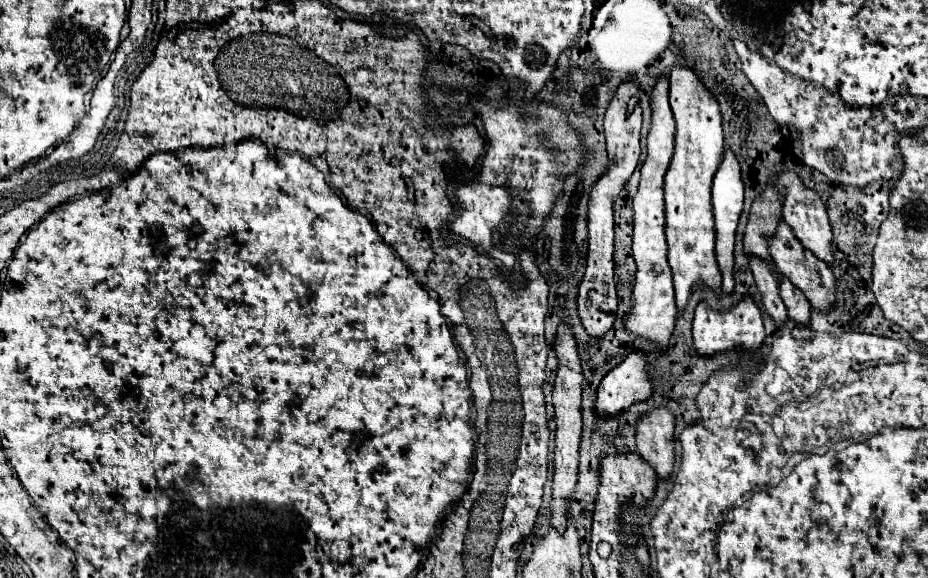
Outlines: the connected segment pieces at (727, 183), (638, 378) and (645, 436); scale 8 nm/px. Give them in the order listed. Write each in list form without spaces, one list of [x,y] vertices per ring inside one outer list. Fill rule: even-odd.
[[[730,148],[724,150],[720,168],[714,174],[712,180],[712,206],[714,206],[714,218],[716,218],[716,260],[720,264],[720,272],[722,272],[722,292],[730,294],[734,290],[734,276],[732,276],[732,266],[734,266],[734,234],[736,234],[736,226],[738,226],[738,218],[742,212],[742,202],[744,202],[744,184],[740,178],[740,164],[734,156],[734,152],[730,152]]]
[[[632,352],[600,382],[594,412],[598,412],[598,416],[616,416],[630,408],[630,404],[650,398],[650,394],[652,386],[646,376],[646,356],[642,352]]]
[[[654,408],[642,416],[636,432],[638,454],[656,468],[660,480],[668,480],[674,468],[674,416],[668,408]]]

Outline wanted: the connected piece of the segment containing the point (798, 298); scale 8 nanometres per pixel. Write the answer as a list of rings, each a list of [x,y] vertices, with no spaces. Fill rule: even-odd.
[[[786,278],[782,280],[780,296],[782,296],[782,302],[786,304],[788,318],[794,320],[796,324],[808,326],[810,324],[810,304],[804,298],[804,294],[794,284],[790,284],[790,280],[786,280]]]

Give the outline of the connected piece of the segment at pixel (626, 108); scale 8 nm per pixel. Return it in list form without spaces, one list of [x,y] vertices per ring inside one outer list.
[[[626,80],[618,86],[606,116],[604,116],[604,132],[606,132],[606,148],[610,158],[608,172],[594,184],[592,198],[588,204],[588,258],[586,258],[586,274],[580,282],[578,290],[578,316],[588,336],[594,340],[602,340],[602,336],[612,328],[616,320],[616,288],[614,288],[614,218],[612,218],[612,202],[614,196],[620,194],[626,180],[632,176],[638,156],[640,156],[640,126],[642,126],[642,110],[638,102],[638,82]]]

